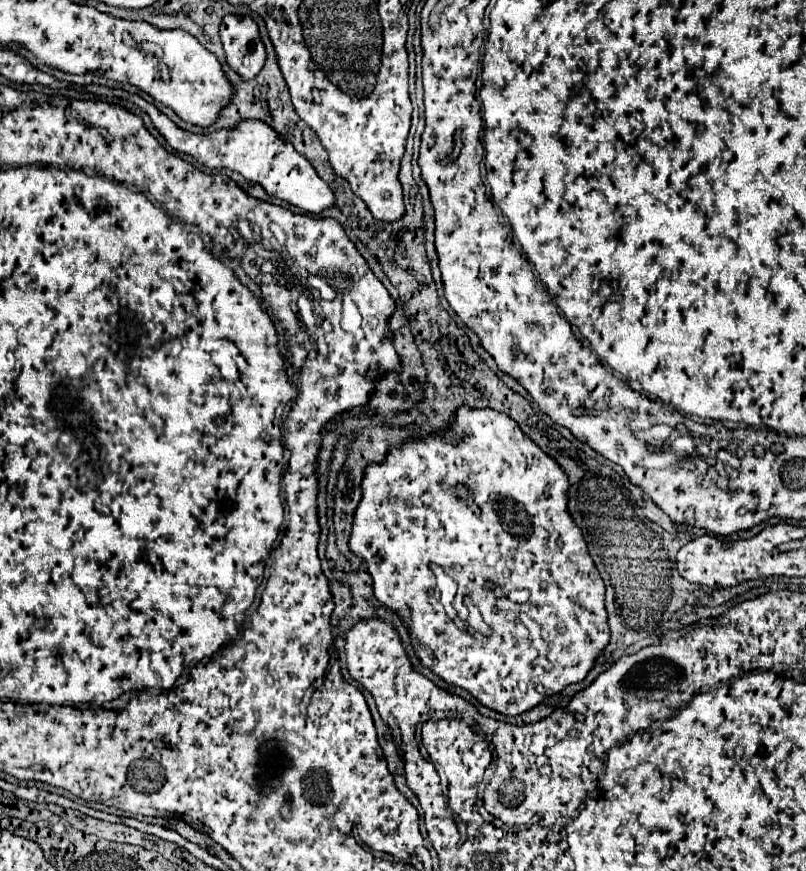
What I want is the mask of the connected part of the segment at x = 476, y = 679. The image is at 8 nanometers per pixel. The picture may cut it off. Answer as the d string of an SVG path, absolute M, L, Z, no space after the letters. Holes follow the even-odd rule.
M459 408L455 424L449 430L439 432L439 436L409 440L401 448L391 448L381 466L375 464L367 468L361 488L363 500L355 512L351 550L365 558L377 600L407 620L415 652L427 668L445 682L471 692L483 706L505 716L523 714L537 706L545 696L559 694L565 686L581 682L587 676L611 636L605 612L605 584L587 552L583 534L569 516L567 474L531 438L523 436L509 416L491 412L489 408ZM431 564L441 566L445 574L457 580L457 616L461 622L467 620L467 610L465 604L459 604L459 595L469 596L473 602L485 601L487 586L499 586L503 590L521 588L521 595L531 595L526 603L531 608L521 612L527 612L541 626L541 638L549 644L545 658L551 668L545 676L535 676L535 680L529 680L531 674L513 676L513 660L499 662L499 656L489 654L489 648L496 648L488 645L489 636L461 630L445 614L443 604L439 604L433 588L427 584L429 579L432 582L434 579L431 578ZM390 579L404 589L401 596L389 596L387 581Z

